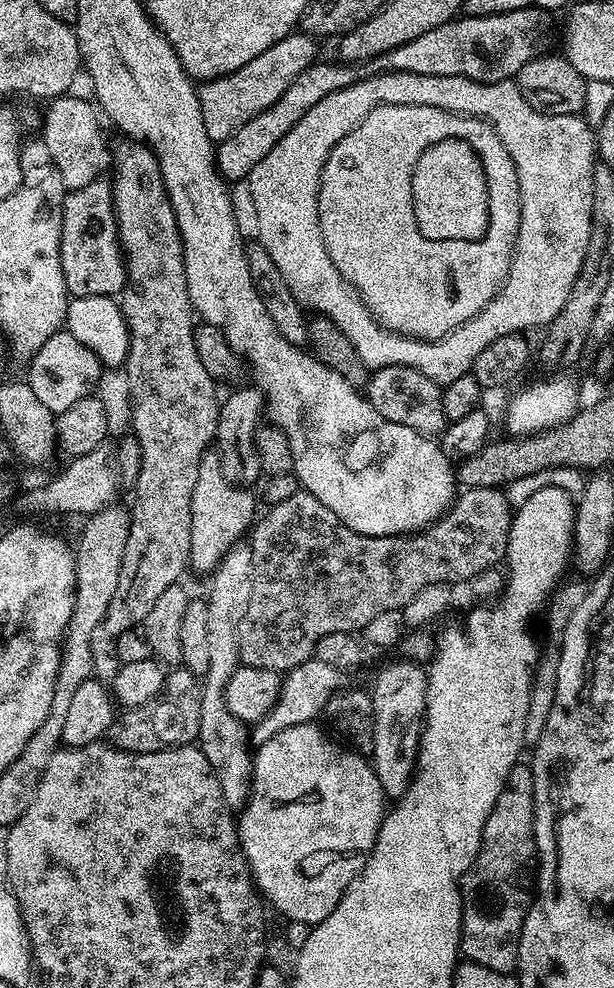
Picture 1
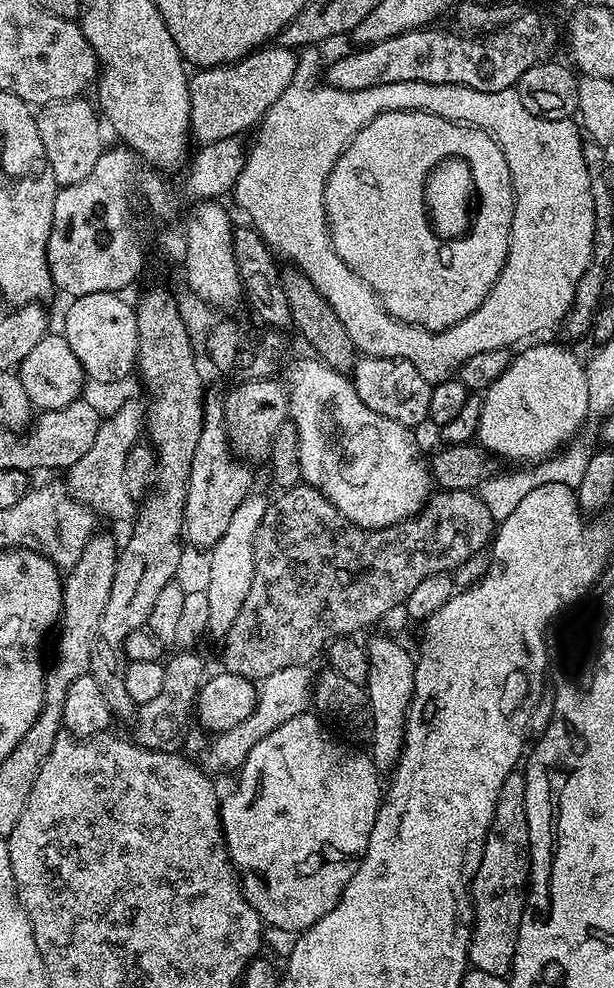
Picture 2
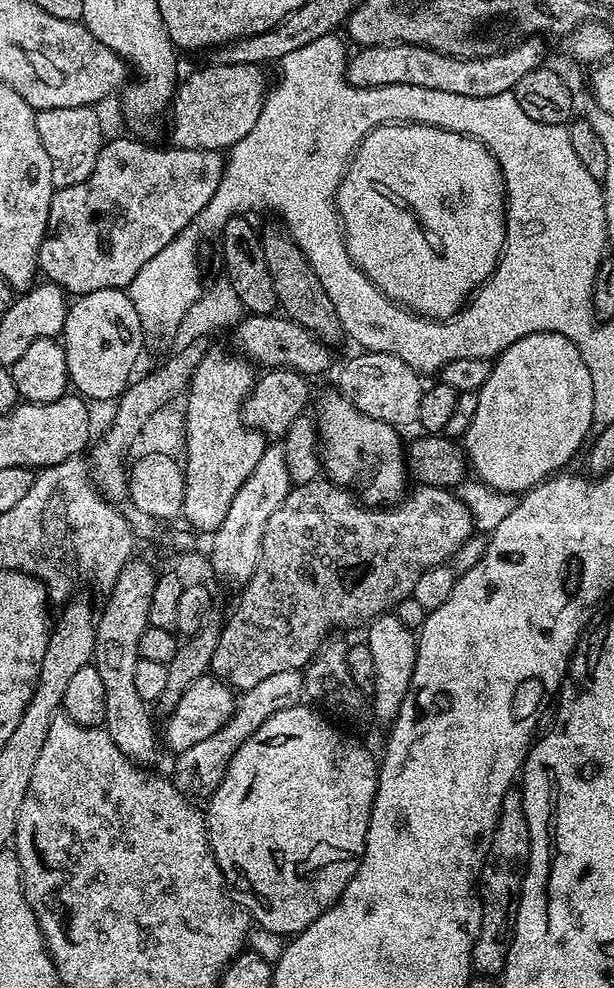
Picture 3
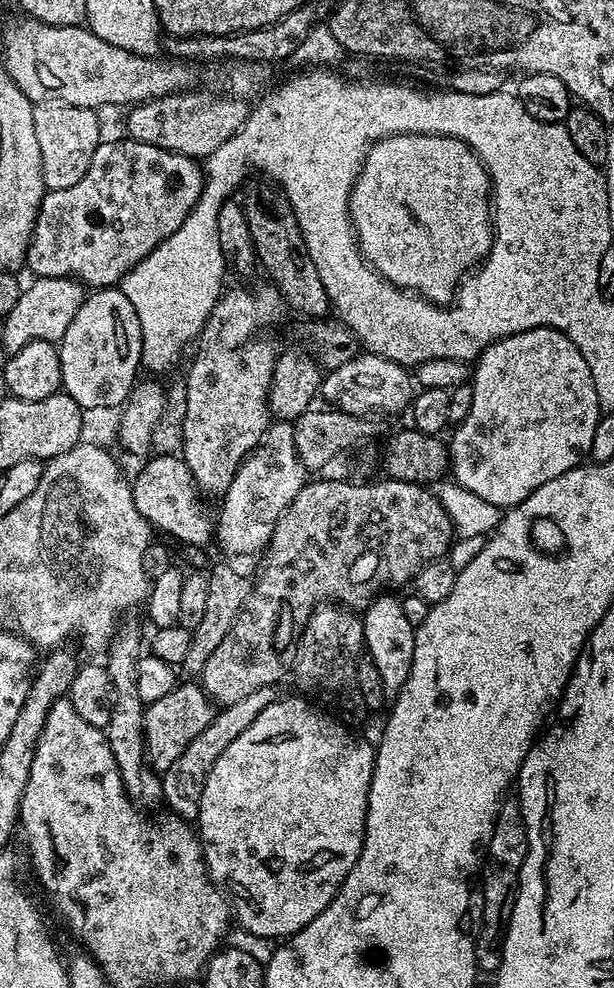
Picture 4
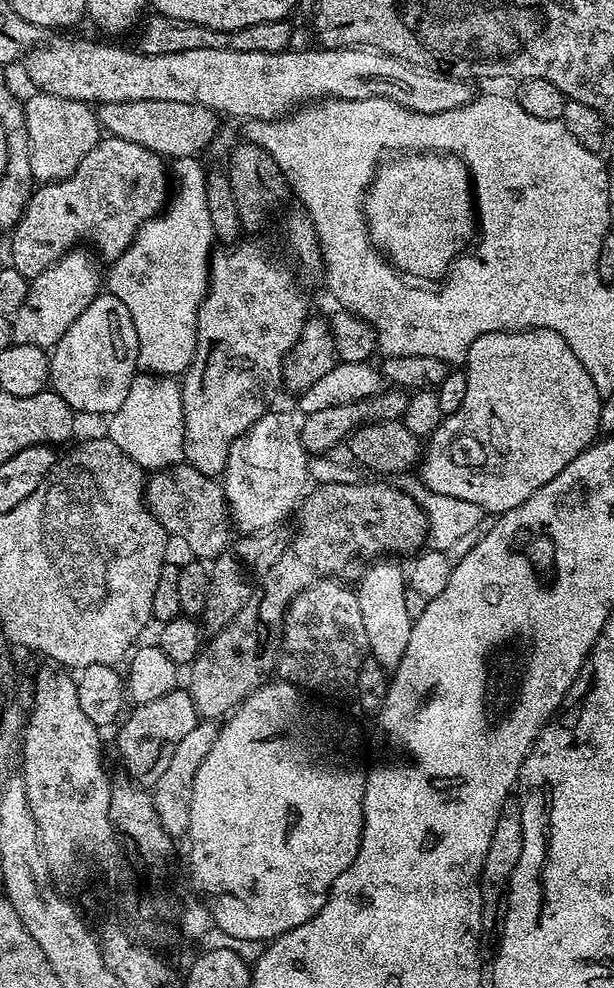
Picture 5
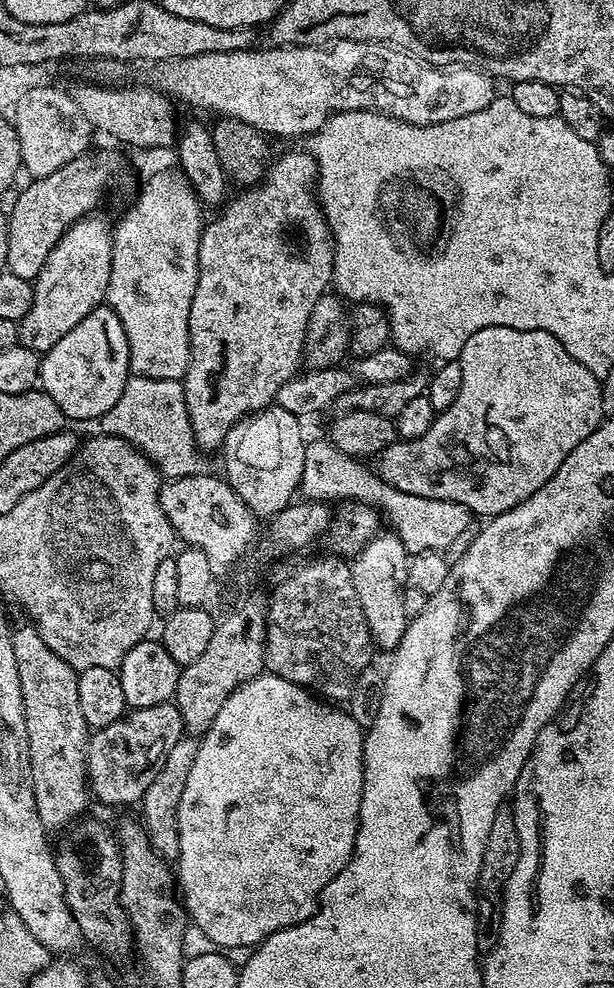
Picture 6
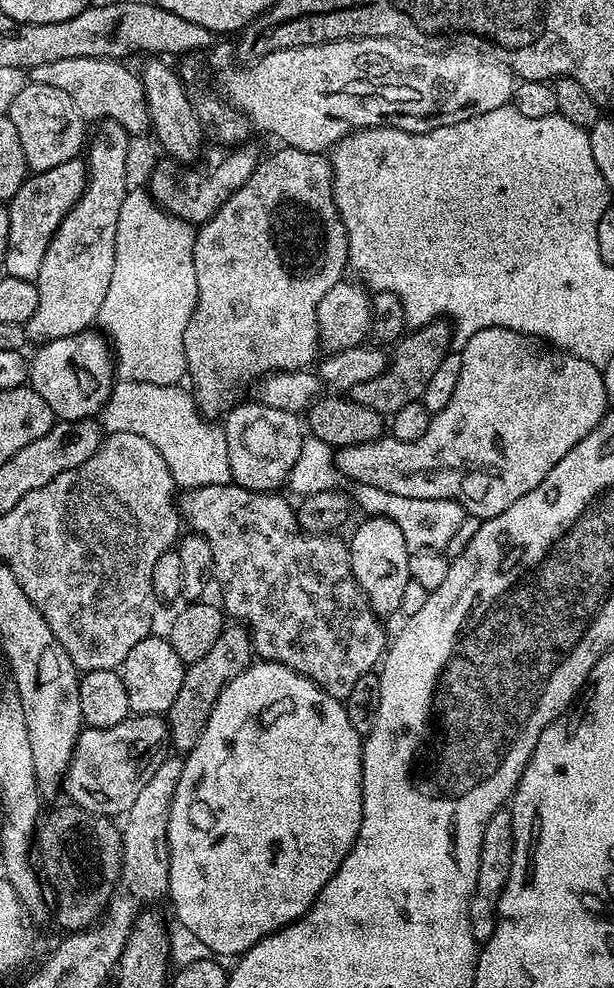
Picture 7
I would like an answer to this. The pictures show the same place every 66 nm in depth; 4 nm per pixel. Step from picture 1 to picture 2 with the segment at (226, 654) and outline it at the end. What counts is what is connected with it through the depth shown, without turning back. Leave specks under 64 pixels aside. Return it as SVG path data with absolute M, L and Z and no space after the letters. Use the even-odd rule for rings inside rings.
M250 494L230 518L230 526L212 549L208 560L208 585L206 598L210 601L210 622L207 635L213 636L216 642L223 641L224 636L234 626L238 614L242 614L242 602L250 594L250 582L254 582L254 538L262 518L266 514L269 497Z

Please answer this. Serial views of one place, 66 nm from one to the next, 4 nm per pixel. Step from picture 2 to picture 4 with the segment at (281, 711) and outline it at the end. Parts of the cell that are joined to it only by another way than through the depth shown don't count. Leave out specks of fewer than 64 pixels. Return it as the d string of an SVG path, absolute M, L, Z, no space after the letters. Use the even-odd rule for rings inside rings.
M269 686L262 690L254 690L254 694L246 694L246 698L242 698L242 702L234 702L227 706L221 707L219 711L213 715L210 726L206 726L206 730L202 730L202 734L198 734L198 738L194 738L186 746L186 750L182 750L182 754L178 754L178 758L174 758L174 762L162 774L162 800L168 803L175 815L189 821L195 821L200 815L200 795L202 794L202 786L204 780L208 777L208 771L214 766L214 762L218 762L218 754L222 754L222 750L226 750L226 746L230 746L230 742L234 742L234 738L238 738L238 734L242 734L242 730L246 730L246 726L250 726L250 722L254 722L254 718L258 716L266 708L278 699L278 692L275 687Z

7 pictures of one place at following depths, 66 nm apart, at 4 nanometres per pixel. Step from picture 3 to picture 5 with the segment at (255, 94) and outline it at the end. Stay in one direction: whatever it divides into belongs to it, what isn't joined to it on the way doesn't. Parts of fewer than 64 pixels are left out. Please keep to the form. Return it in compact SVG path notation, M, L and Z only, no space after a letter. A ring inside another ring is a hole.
M118 102L101 104L98 119L108 136L117 136L126 142L134 142L162 158L199 157L200 151L216 136L217 113L206 106L190 102Z

